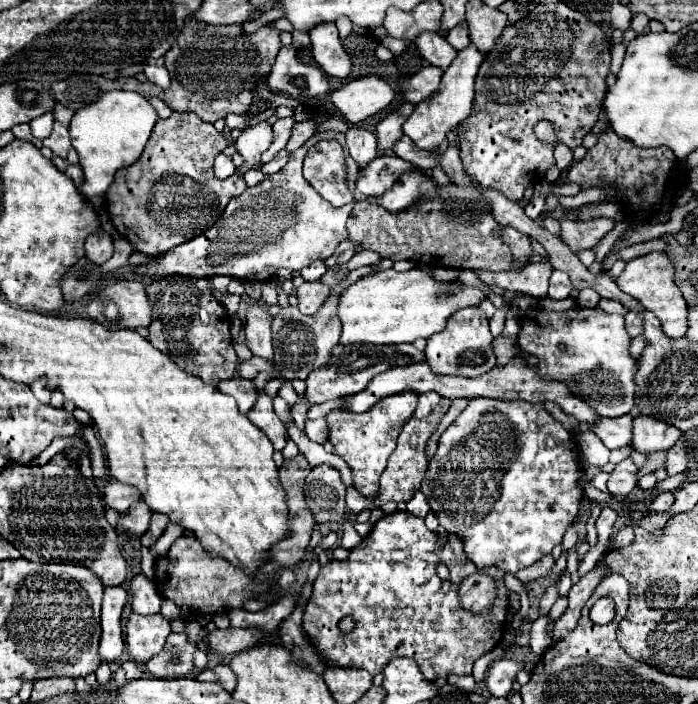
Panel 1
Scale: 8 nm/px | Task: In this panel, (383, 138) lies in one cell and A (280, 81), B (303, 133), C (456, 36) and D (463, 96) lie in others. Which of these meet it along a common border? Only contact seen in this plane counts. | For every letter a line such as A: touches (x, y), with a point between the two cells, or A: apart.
A: apart
B: apart
C: apart
D: touches (405, 120)

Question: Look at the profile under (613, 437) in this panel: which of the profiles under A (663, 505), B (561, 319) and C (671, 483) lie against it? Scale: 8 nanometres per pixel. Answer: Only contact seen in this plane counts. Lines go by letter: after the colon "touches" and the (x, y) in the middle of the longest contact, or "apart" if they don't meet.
A: apart
B: touches (614, 416)
C: apart

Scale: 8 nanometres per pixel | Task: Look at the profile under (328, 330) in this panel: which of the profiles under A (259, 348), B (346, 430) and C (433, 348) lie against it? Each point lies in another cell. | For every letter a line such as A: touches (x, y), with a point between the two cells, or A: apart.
A: touches (272, 339)
B: apart
C: apart

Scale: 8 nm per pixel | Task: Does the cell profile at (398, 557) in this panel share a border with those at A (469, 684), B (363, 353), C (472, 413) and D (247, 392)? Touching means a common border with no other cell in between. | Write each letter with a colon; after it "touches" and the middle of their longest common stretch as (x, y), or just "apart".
A: touches (458, 675)
B: apart
C: touches (464, 550)
D: apart

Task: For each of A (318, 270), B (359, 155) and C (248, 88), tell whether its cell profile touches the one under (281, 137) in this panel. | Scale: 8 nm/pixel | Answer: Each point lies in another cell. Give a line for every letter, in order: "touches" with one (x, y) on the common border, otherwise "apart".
A: apart
B: apart
C: apart

